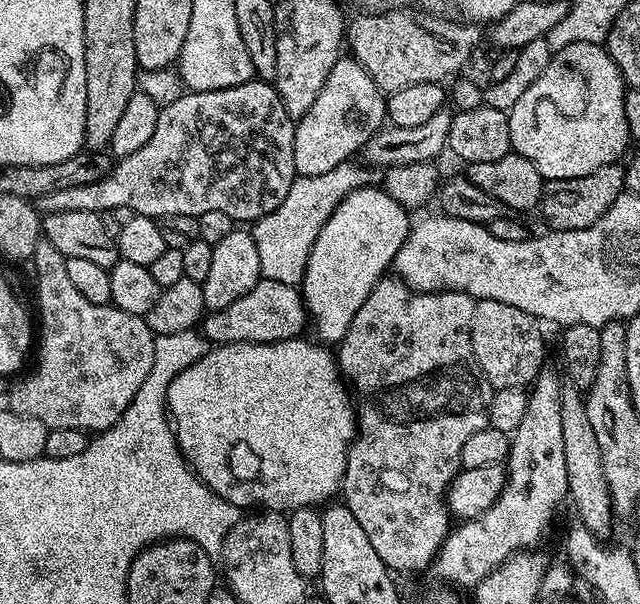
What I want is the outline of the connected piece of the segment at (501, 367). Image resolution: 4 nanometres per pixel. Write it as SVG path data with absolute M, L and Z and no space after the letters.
M492 300L475 301L471 323L473 354L492 389L526 389L537 378L537 374L545 367L543 336L538 327L540 325L533 317L517 310L517 306L505 306L505 302Z

